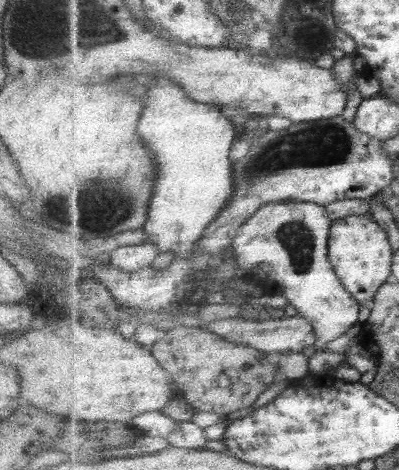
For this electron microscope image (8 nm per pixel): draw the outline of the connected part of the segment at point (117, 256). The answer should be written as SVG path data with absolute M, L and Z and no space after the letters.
M147 241L141 245L118 248L107 258L111 260L112 264L124 270L136 272L152 266L158 256L160 256L160 246L152 241Z

